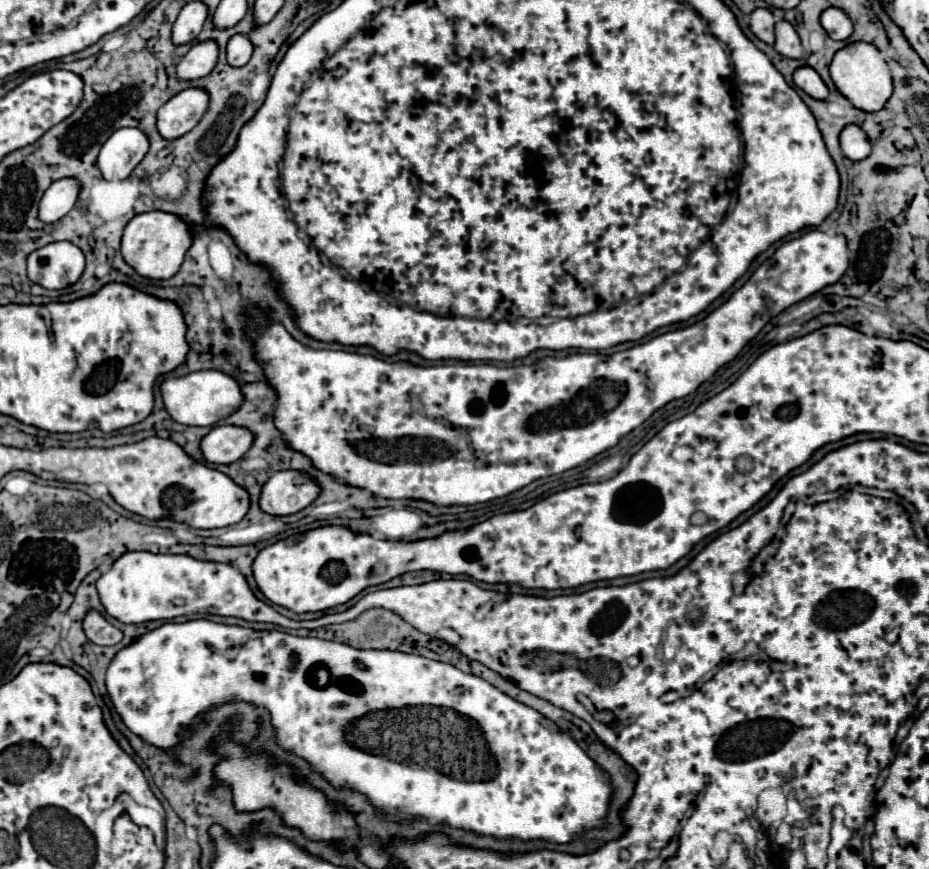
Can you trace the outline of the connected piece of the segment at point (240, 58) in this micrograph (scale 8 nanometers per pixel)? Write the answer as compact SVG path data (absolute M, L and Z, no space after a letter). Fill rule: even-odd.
M233 35L229 45L227 45L227 61L233 67L245 65L253 55L253 43L249 41L247 35Z

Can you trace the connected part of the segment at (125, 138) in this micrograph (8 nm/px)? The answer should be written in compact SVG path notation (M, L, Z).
M137 127L115 131L99 153L99 169L105 179L127 179L149 151L149 137Z

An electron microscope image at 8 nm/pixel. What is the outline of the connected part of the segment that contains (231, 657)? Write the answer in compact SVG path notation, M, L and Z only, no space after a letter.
M197 619L197 621L185 621L185 623L165 623L155 631L149 631L147 635L137 639L131 647L119 651L107 669L107 691L123 723L135 735L143 737L147 743L157 745L165 751L173 749L179 743L177 733L181 725L195 725L199 721L199 713L211 709L213 705L221 705L231 699L241 699L241 701L245 699L257 705L265 705L271 711L271 723L277 729L277 739L283 749L293 751L303 759L307 759L317 771L323 773L323 777L327 777L331 785L335 787L349 785L365 793L367 799L375 807L385 809L391 819L423 817L429 823L449 823L451 827L463 827L475 833L497 835L497 837L517 837L523 841L547 839L553 843L567 843L575 835L579 835L583 829L601 827L605 821L607 801L611 795L609 777L605 771L597 767L595 761L591 761L585 755L585 751L567 733L563 733L553 721L545 719L535 709L507 697L485 679L471 673L463 673L449 663L431 661L419 655L409 655L399 651L375 651L375 649L361 651L345 643L335 643L335 641L325 641L315 637L295 637L283 631L253 631L237 625L223 625L207 619Z

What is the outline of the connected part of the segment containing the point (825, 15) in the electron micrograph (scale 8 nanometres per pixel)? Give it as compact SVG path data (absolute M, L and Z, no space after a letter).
M829 7L821 13L821 25L823 29L827 31L827 35L831 39L837 39L837 41L845 41L851 37L853 33L853 23L851 19L847 17L847 13L839 7Z

